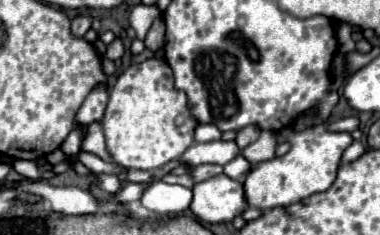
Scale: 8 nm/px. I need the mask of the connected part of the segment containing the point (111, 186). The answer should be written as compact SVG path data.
M98 174L98 182L100 182L100 188L108 194L116 194L122 188L122 182L114 174Z

